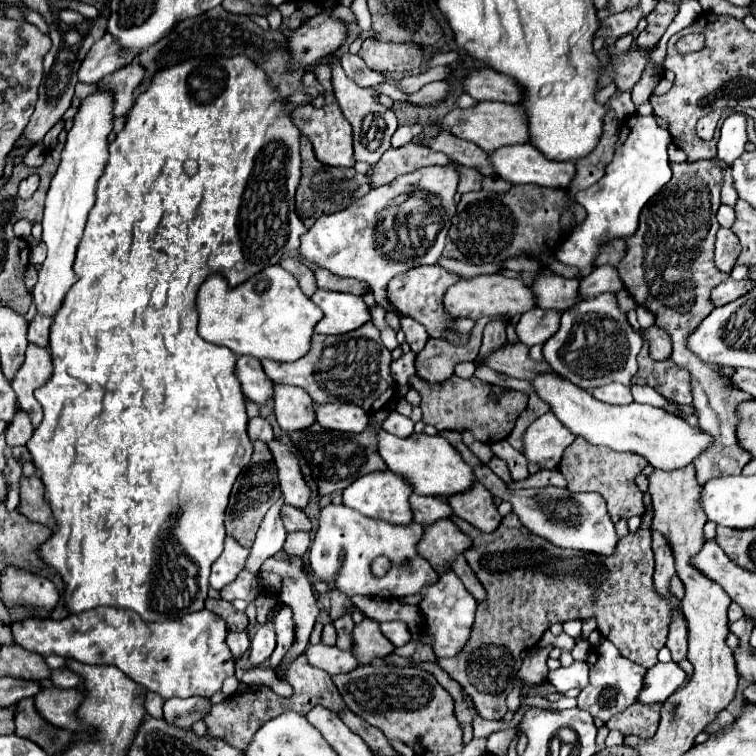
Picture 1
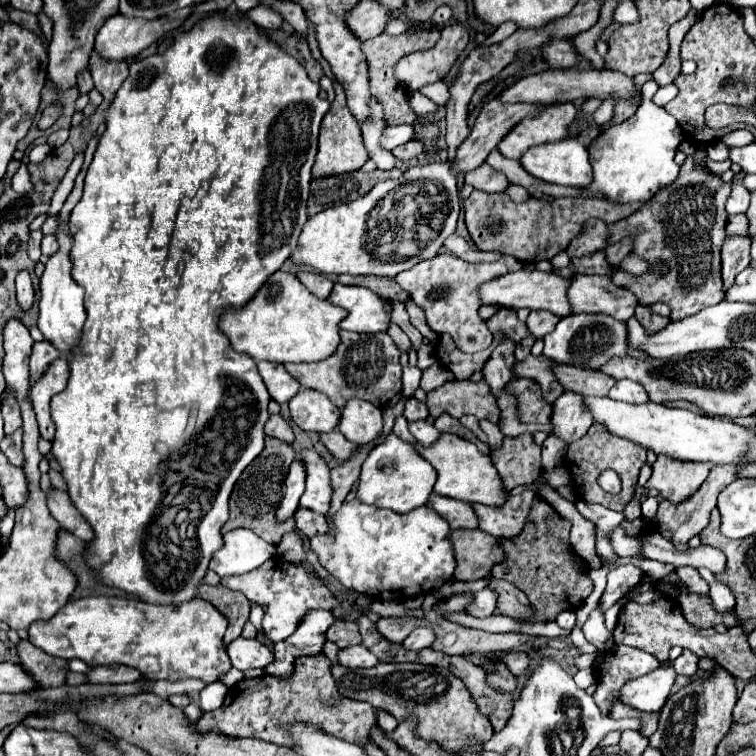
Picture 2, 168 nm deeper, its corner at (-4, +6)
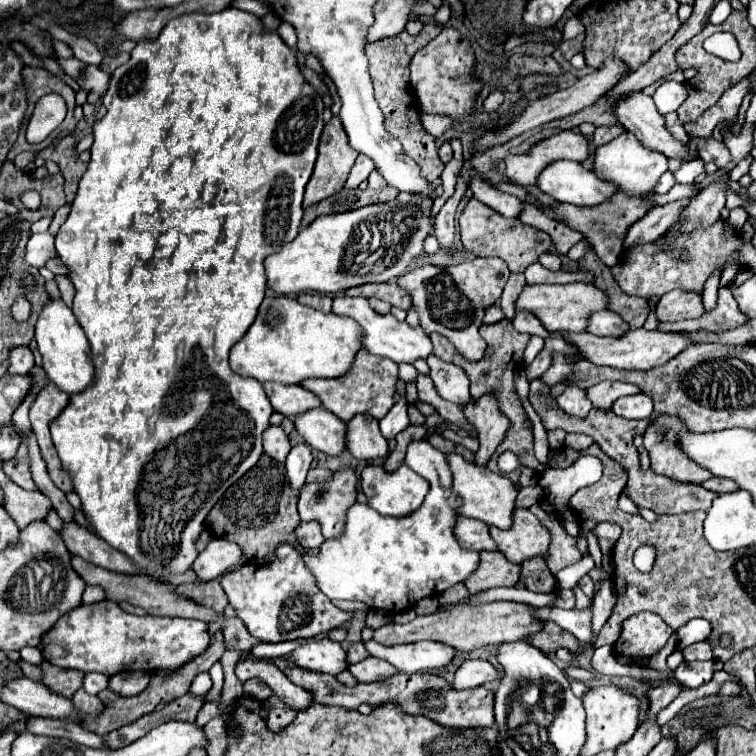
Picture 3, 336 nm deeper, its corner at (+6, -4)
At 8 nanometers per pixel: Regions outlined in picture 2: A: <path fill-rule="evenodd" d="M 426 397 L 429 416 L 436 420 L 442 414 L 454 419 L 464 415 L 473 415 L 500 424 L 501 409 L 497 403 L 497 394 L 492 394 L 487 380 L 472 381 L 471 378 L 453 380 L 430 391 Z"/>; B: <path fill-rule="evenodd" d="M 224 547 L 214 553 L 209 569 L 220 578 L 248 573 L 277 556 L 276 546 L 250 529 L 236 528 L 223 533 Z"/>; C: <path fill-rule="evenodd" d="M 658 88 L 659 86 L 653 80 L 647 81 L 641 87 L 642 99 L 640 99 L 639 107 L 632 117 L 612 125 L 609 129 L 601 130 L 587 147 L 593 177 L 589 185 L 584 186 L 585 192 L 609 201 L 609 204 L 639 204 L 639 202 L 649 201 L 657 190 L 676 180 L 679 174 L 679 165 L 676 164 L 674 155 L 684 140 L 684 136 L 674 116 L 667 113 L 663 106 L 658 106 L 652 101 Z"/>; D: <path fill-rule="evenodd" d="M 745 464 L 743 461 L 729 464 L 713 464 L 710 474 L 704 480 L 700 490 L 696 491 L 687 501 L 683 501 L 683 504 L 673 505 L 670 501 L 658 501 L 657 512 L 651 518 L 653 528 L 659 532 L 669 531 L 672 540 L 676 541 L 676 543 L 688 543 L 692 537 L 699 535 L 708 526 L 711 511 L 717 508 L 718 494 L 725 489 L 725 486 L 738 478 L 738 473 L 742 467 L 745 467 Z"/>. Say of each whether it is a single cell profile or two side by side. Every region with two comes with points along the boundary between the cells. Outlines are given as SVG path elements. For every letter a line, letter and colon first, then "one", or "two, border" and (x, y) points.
A: one
B: one
C: one
D: one

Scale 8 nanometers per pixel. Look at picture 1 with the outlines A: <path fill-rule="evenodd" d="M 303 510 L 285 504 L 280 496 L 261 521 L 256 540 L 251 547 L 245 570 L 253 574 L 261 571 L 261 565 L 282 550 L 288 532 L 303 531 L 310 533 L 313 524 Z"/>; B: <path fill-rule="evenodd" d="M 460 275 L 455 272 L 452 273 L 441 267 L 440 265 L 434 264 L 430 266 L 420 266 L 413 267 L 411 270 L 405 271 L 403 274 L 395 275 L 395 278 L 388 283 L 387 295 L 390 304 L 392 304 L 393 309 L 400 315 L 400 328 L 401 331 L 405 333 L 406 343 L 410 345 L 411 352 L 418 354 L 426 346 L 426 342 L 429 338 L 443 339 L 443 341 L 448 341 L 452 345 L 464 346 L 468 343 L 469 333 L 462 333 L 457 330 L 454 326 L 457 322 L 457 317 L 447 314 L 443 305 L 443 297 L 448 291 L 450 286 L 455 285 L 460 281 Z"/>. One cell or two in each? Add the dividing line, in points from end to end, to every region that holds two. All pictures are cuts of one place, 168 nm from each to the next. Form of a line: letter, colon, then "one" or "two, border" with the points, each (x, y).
A: two, border (285, 504), (280, 508), (280, 517), (283, 526), (288, 531)
B: two, border (400, 315), (405, 314), (415, 318), (423, 326), (429, 337)

